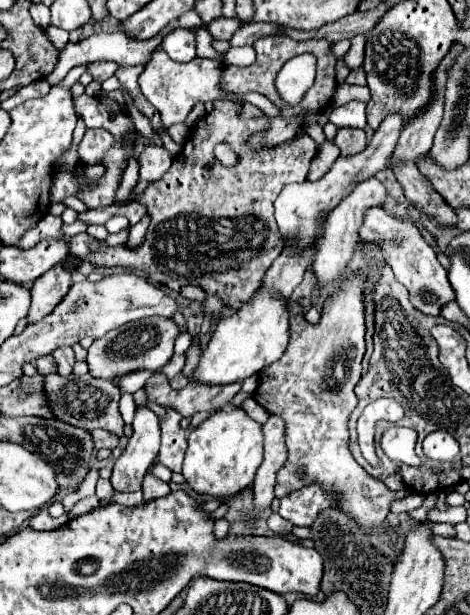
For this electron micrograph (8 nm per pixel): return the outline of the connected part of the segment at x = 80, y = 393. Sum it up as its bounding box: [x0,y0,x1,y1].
[44,373,122,437]

